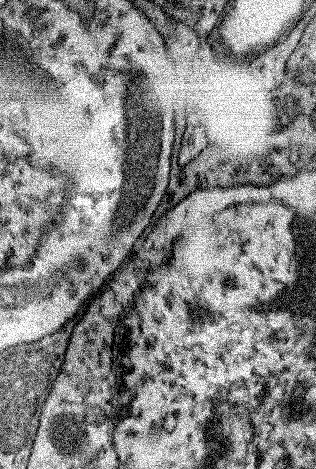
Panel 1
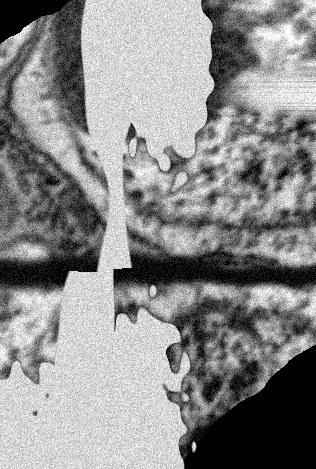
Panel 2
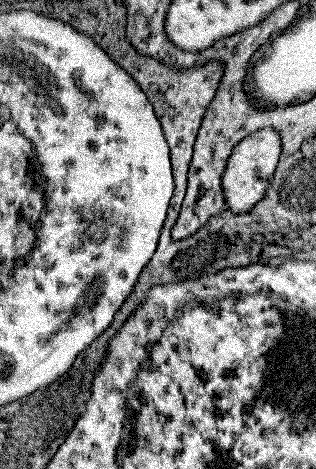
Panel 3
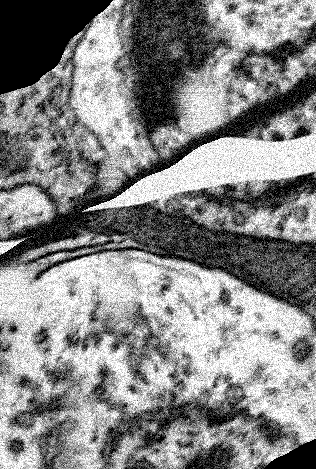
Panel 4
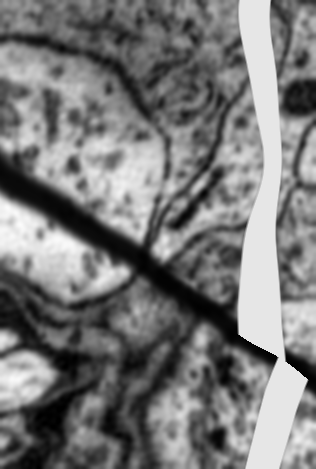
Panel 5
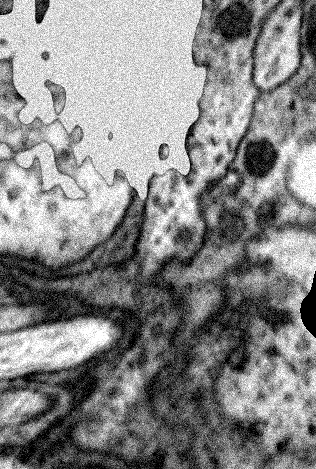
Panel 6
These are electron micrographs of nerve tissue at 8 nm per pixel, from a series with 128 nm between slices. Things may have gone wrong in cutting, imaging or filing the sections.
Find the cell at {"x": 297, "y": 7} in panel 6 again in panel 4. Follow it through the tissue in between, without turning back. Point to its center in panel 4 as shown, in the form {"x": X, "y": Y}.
{"x": 24, "y": 214}

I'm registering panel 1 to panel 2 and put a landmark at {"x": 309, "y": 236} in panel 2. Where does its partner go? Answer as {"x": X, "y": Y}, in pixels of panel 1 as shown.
{"x": 117, "y": 325}

